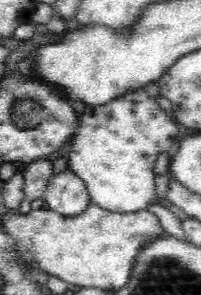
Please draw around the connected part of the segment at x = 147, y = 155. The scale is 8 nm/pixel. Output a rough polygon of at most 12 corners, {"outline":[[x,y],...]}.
{"outline":[[142,88],[81,107],[67,167],[113,212],[158,203],[181,138]]}

